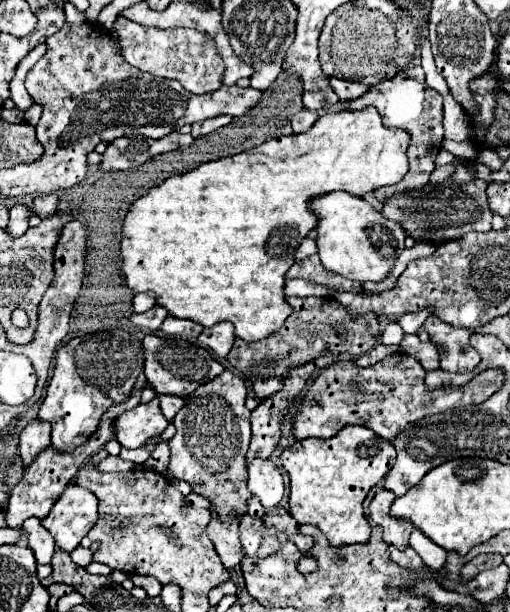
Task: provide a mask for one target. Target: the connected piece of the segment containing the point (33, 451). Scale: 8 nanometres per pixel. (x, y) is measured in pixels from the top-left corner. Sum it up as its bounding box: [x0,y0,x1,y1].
[18,418,50,466]

